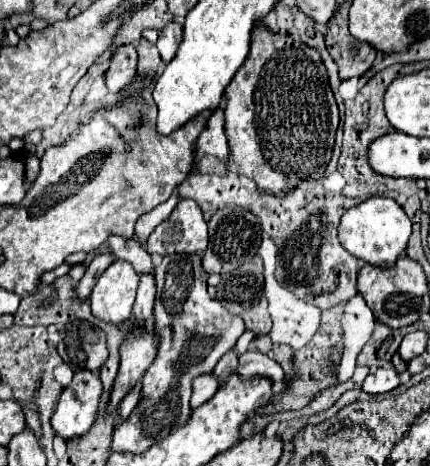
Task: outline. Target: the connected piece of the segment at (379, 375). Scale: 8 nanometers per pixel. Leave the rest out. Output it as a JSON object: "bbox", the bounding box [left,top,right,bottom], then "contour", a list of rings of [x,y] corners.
{"bbox":[363,368,399,394],"contour":[[[377,368],[375,372],[371,372],[365,382],[363,382],[363,392],[367,394],[383,394],[383,392],[391,392],[399,386],[399,374],[395,372],[395,368]]]}

